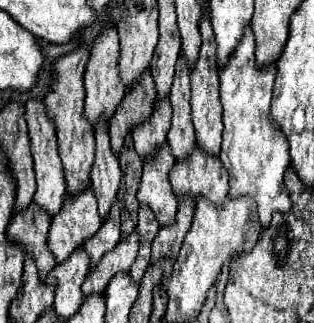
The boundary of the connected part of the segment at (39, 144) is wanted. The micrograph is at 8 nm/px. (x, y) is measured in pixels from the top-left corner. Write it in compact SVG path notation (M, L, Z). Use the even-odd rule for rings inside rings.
M29 100L25 106L25 120L27 120L27 130L29 130L29 140L31 140L31 156L35 164L35 176L37 176L37 190L33 196L33 202L47 212L51 218L59 214L61 204L63 204L63 168L61 160L57 154L57 138L55 138L55 128L53 122L45 116L45 106L43 102Z

